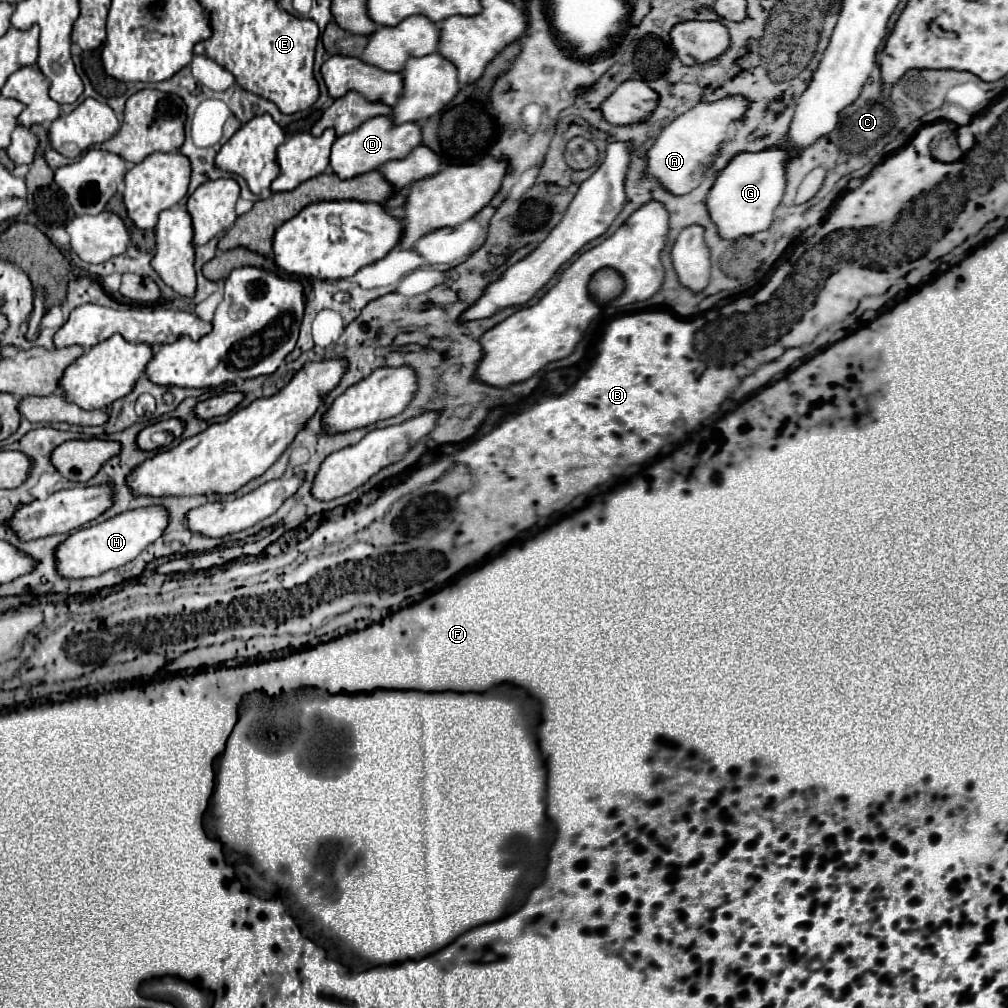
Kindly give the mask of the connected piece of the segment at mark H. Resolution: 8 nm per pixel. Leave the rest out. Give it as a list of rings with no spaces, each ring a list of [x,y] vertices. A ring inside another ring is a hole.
[[[145,506],[137,510],[127,510],[111,520],[83,528],[71,534],[57,548],[59,574],[65,578],[87,578],[119,568],[137,558],[149,544],[153,544],[165,532],[167,526],[169,526],[169,512],[165,506]]]

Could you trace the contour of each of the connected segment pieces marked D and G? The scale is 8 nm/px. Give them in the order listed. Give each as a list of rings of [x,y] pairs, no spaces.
[[[377,116],[377,118],[363,122],[357,130],[353,130],[345,136],[339,136],[333,142],[331,168],[341,180],[347,180],[347,178],[377,170],[379,166],[383,166],[389,160],[401,160],[419,144],[421,144],[421,130],[415,122],[405,122],[405,124],[393,126],[387,116]]]
[[[785,150],[745,152],[735,156],[717,176],[717,182],[707,196],[707,208],[723,238],[737,238],[769,228],[773,212],[785,194],[785,160]]]

